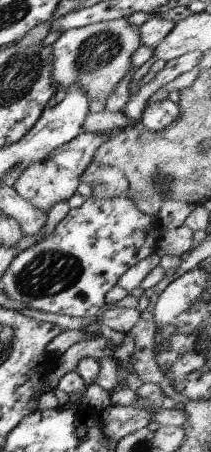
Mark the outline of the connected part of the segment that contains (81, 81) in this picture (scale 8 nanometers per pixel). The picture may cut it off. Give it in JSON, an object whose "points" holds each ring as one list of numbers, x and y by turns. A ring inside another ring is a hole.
{"points":[[126,17,68,29,63,31,60,37,50,46,50,53,52,53,52,57,50,57,52,59,52,63,50,63,50,79,56,83,56,89,66,89,66,87,76,83,76,85,82,87,82,91,86,93,89,101,96,99,103,105,112,94,115,85,128,72,130,58,139,46,142,46,139,29,130,26]]}

